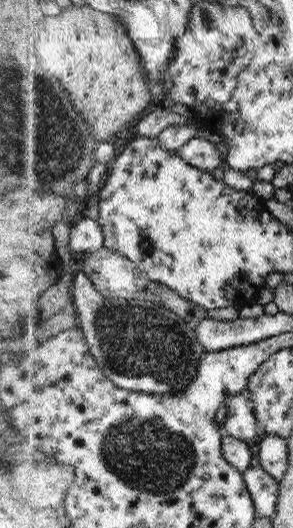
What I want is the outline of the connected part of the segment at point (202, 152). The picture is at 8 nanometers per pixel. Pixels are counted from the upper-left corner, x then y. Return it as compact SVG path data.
M198 137L191 140L178 153L181 155L181 158L192 163L193 166L209 172L213 172L223 164L223 154L217 148L217 144L205 140L205 138Z

